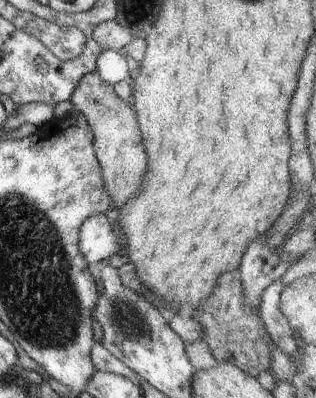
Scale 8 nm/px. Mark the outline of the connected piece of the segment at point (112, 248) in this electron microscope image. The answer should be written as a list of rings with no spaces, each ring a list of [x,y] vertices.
[[[112,214],[90,215],[80,227],[79,249],[88,263],[106,263],[110,256],[120,254],[122,245]]]

